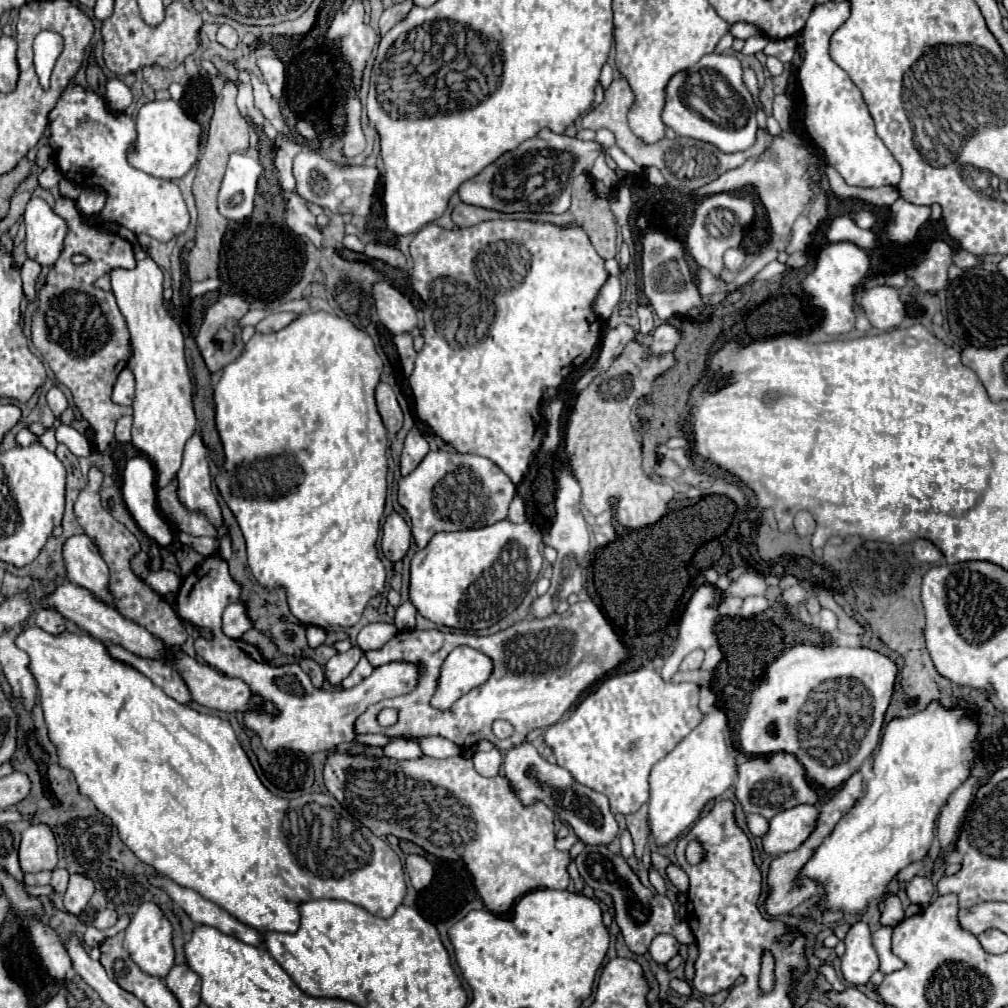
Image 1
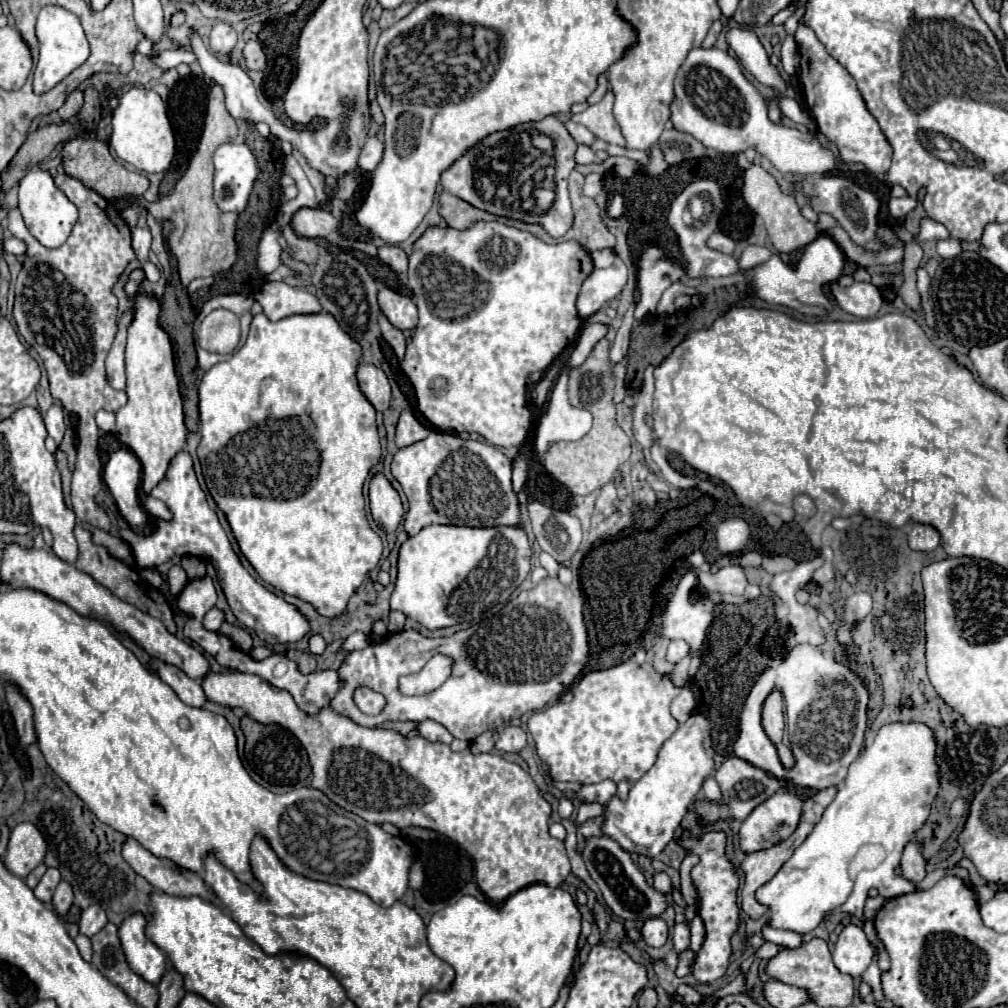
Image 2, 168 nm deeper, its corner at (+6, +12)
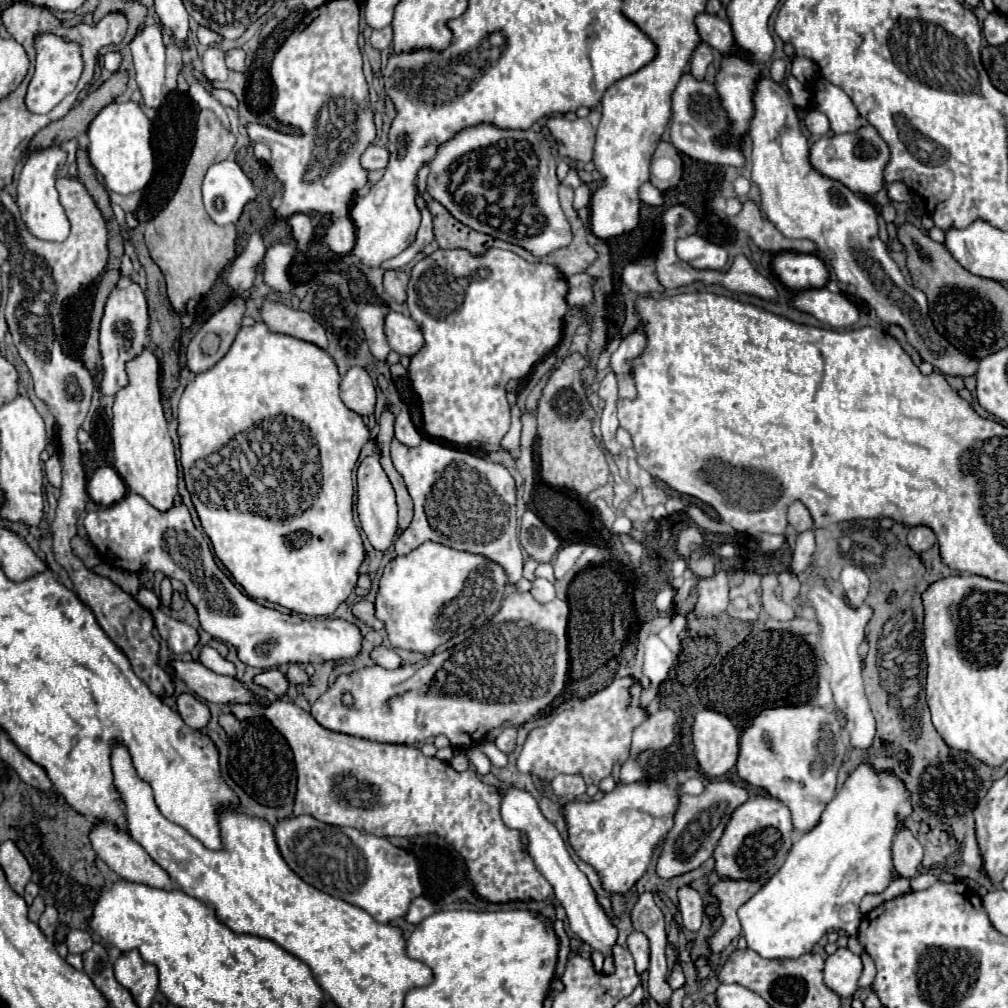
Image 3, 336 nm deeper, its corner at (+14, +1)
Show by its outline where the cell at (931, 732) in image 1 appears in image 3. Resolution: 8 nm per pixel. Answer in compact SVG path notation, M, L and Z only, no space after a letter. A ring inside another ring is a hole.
M868 762L860 764L860 766L846 778L846 782L844 782L844 786L840 788L840 792L836 794L836 798L826 806L826 810L822 812L820 822L818 822L810 832L802 834L802 836L794 842L794 846L790 848L788 858L786 858L786 862L780 866L780 870L778 870L778 872L768 880L768 884L764 884L746 904L740 906L738 918L740 918L740 922L742 922L742 932L744 932L744 938L746 938L746 942L748 942L748 948L754 950L754 952L758 952L762 958L798 958L798 956L810 952L812 946L814 946L830 928L834 928L834 926L846 930L850 936L856 936L858 924L860 924L860 920L862 920L862 914L858 912L858 904L860 904L862 896L864 896L864 894L880 894L880 892L884 892L884 890L888 888L890 880L892 880L892 854L890 854L890 846L892 846L892 840L894 840L894 836L896 836L896 830L900 828L900 818L898 818L900 812L908 812L908 816L912 814L912 800L910 800L910 794L908 794L908 788L904 786L904 782L900 782L900 778L896 778L896 774L892 774L892 770L880 770L880 772L878 772L878 770L874 770L874 766L868 764Z

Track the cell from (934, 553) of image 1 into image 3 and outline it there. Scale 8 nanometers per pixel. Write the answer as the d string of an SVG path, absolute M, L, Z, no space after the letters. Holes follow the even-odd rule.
M914 526L908 532L908 546L910 546L912 552L918 552L918 554L926 552L926 550L930 550L934 546L934 542L936 542L936 536L926 526Z

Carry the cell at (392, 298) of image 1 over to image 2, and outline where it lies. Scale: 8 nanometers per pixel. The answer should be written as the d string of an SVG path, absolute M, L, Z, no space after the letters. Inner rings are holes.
M384 287L378 293L378 303L380 303L382 313L388 317L388 321L396 329L412 331L418 325L418 309L410 297L402 297L396 291Z

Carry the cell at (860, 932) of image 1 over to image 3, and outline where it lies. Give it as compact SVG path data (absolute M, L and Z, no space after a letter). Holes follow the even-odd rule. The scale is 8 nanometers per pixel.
M838 948L826 958L824 982L838 996L852 996L858 988L858 978L862 974L862 960L848 948Z

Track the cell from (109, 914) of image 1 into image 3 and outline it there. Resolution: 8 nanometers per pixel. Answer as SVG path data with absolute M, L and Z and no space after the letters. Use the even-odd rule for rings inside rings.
M70 930L68 938L66 938L66 944L68 944L68 952L82 954L82 952L90 950L94 942L92 942L90 932L86 932L86 930Z

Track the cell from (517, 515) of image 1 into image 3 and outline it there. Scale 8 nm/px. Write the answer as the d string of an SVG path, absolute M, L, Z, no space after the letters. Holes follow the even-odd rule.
M514 404L512 406L512 426L508 430L508 434L502 438L502 446L510 452L512 460L518 460L520 458L520 432L522 432L522 420L520 420L522 412L520 408Z

